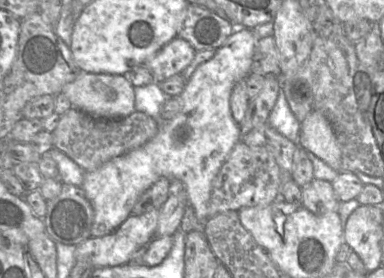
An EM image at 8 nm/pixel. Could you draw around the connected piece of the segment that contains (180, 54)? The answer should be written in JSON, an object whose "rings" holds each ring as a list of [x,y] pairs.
{"rings":[[[176,36],[150,56],[144,66],[152,73],[154,82],[160,83],[181,73],[192,61],[195,51],[187,40]]]}

